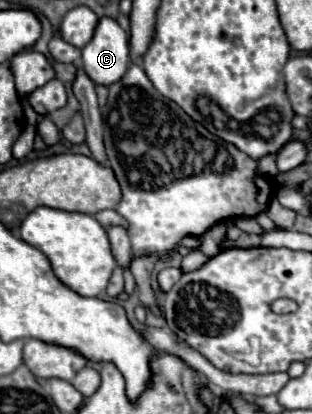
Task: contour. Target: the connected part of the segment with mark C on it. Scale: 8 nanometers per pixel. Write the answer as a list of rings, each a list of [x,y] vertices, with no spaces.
[[[102,17],[92,41],[82,49],[82,69],[96,85],[112,85],[128,71],[128,35],[116,19]]]

